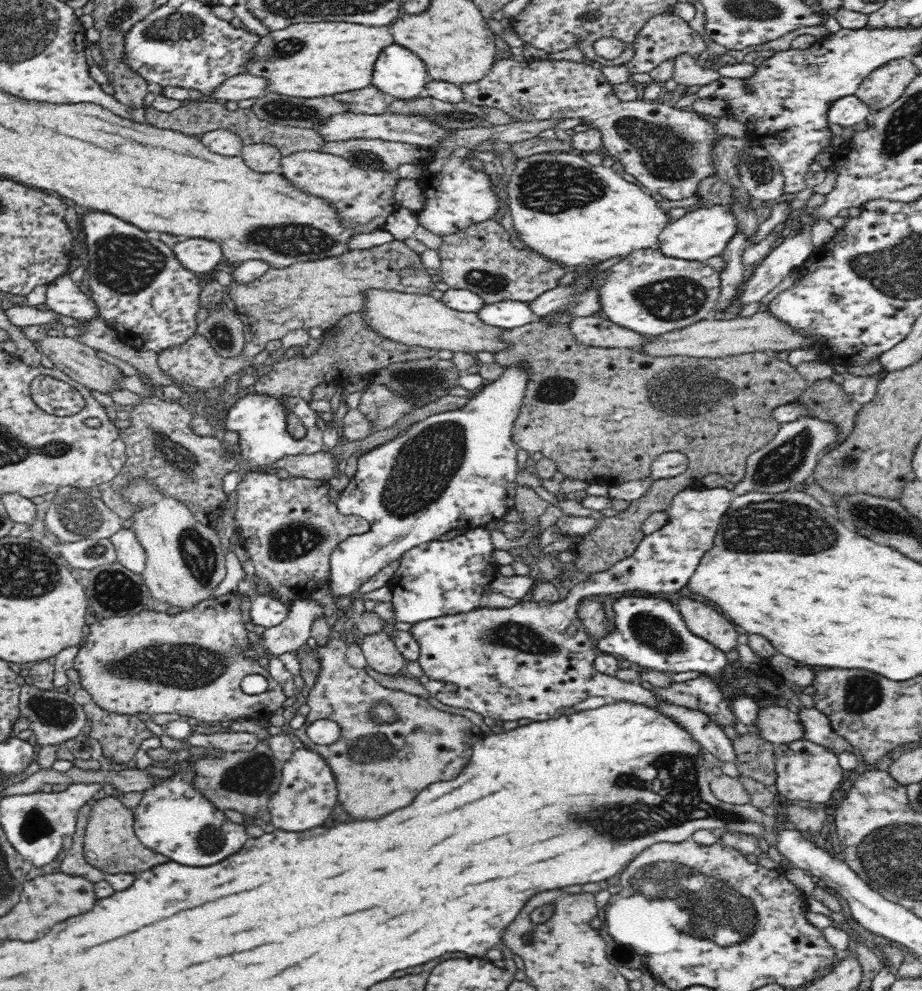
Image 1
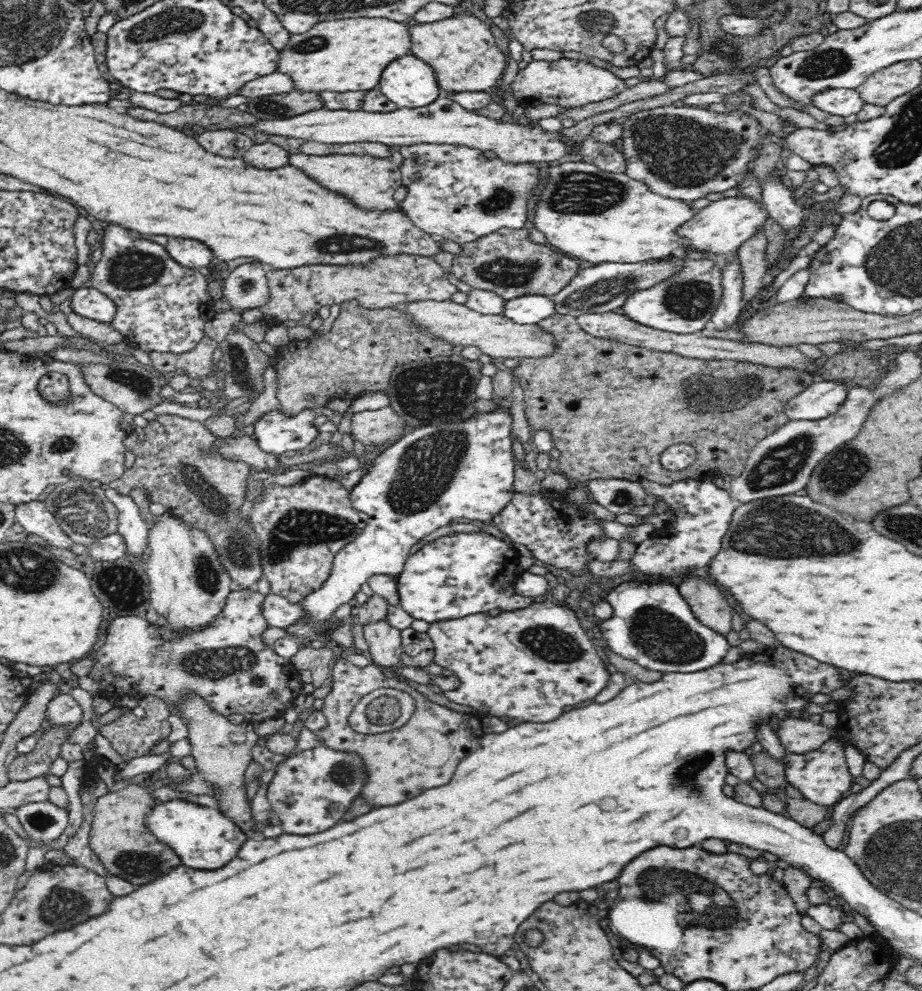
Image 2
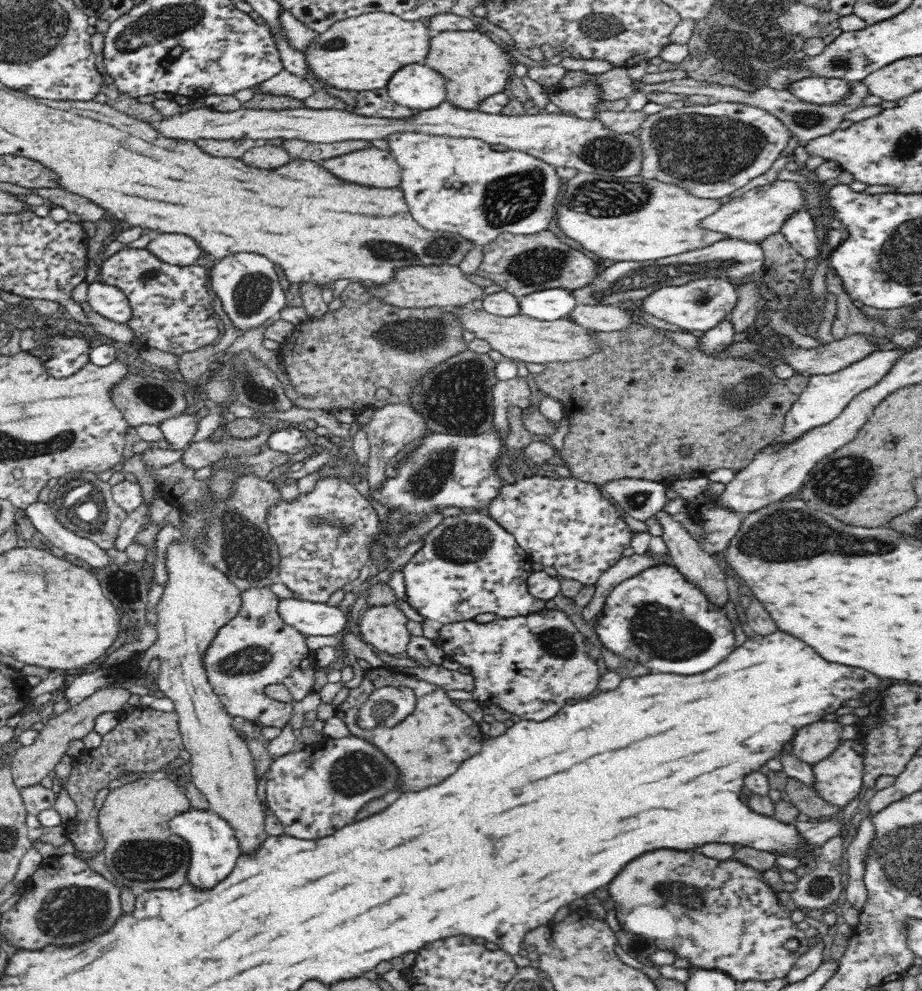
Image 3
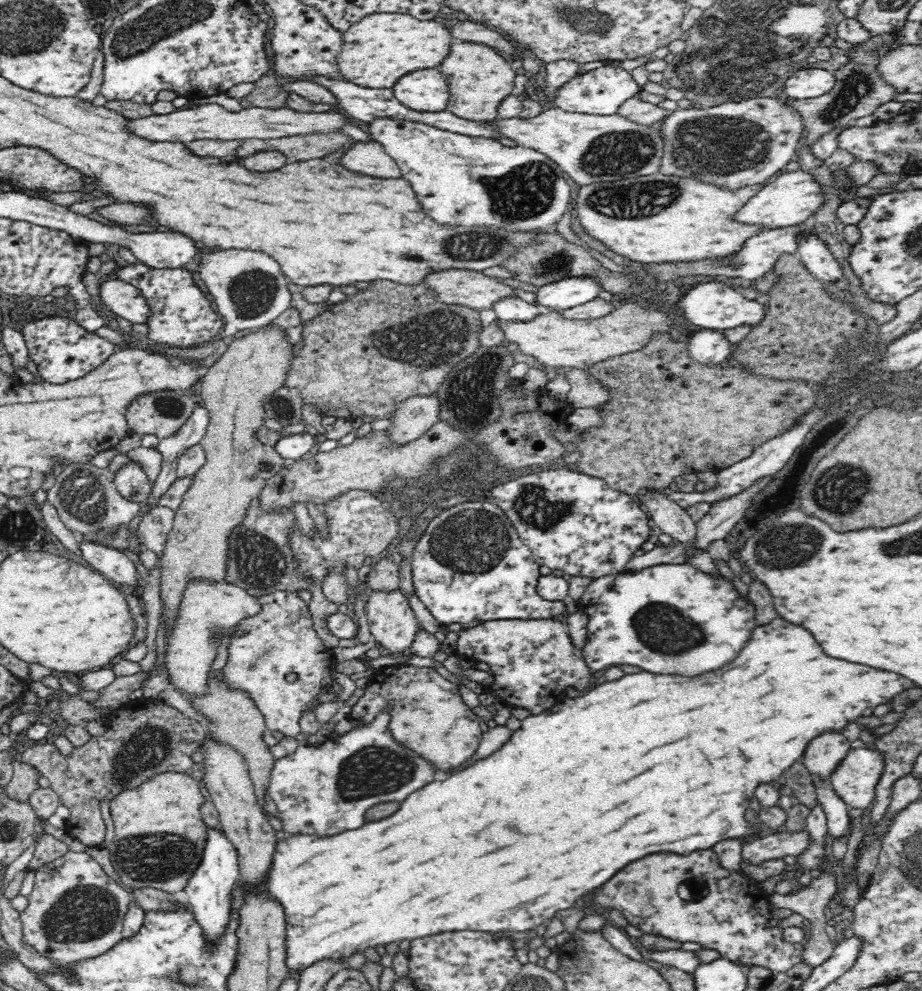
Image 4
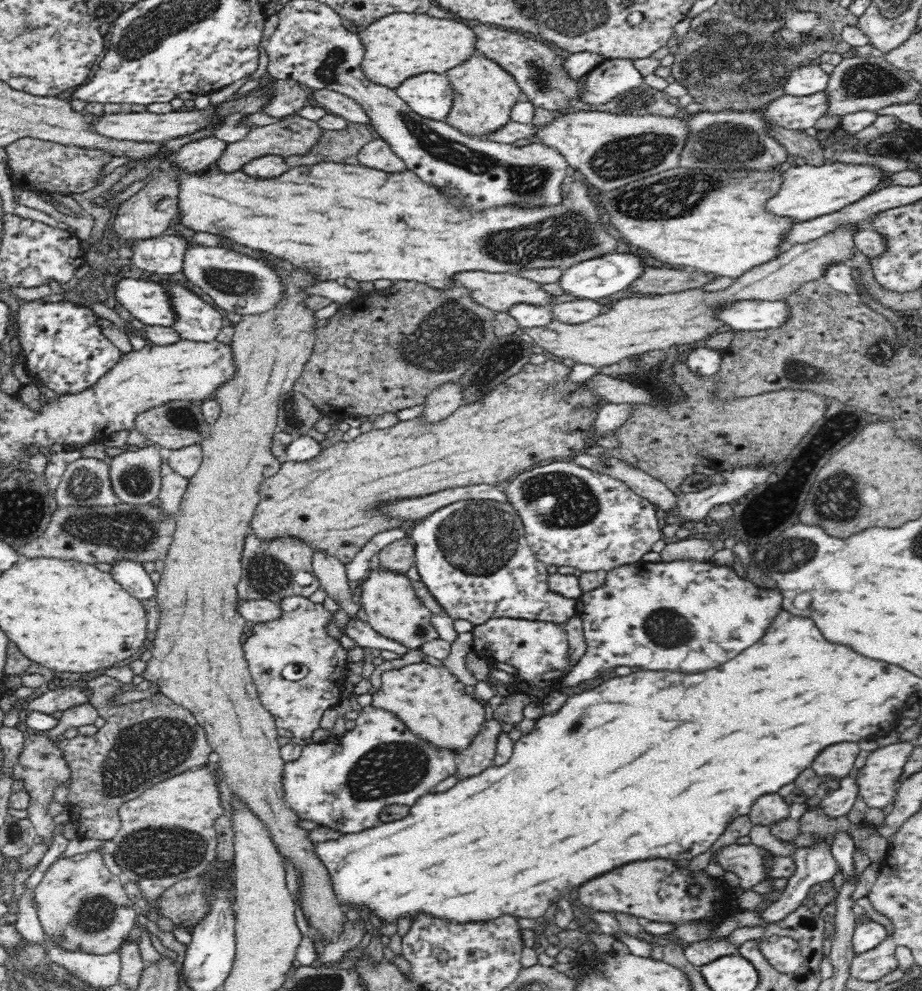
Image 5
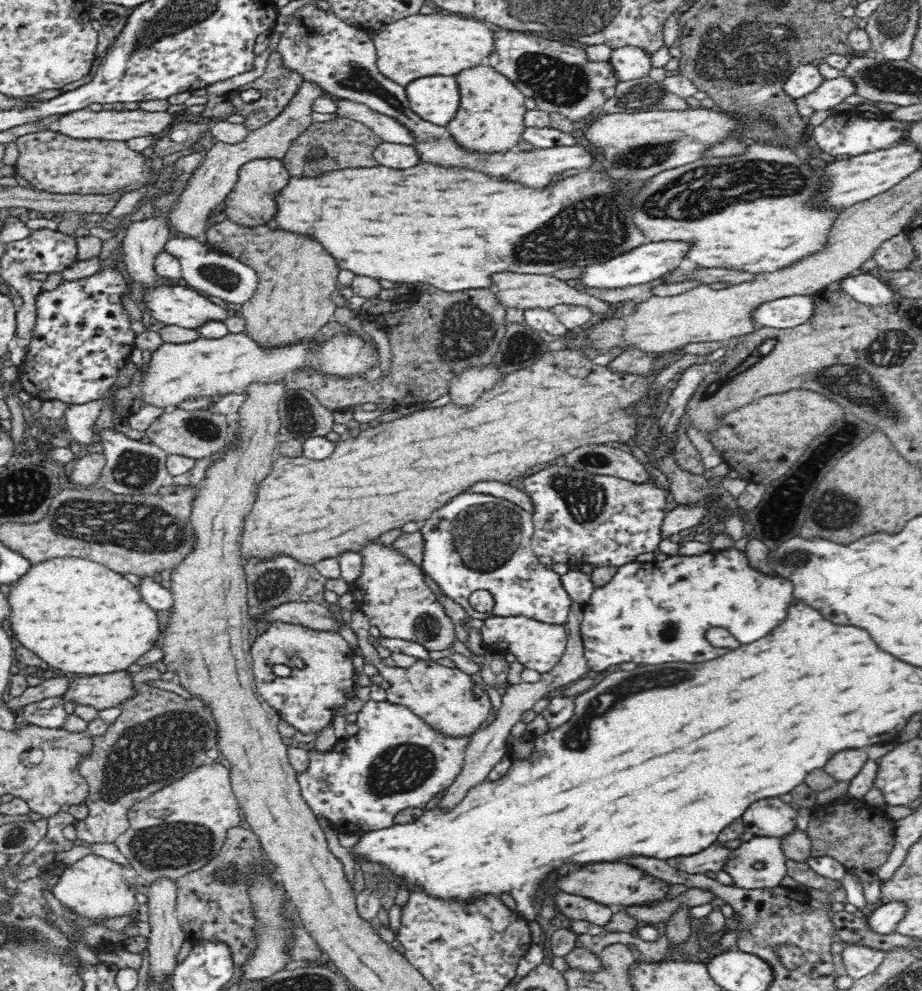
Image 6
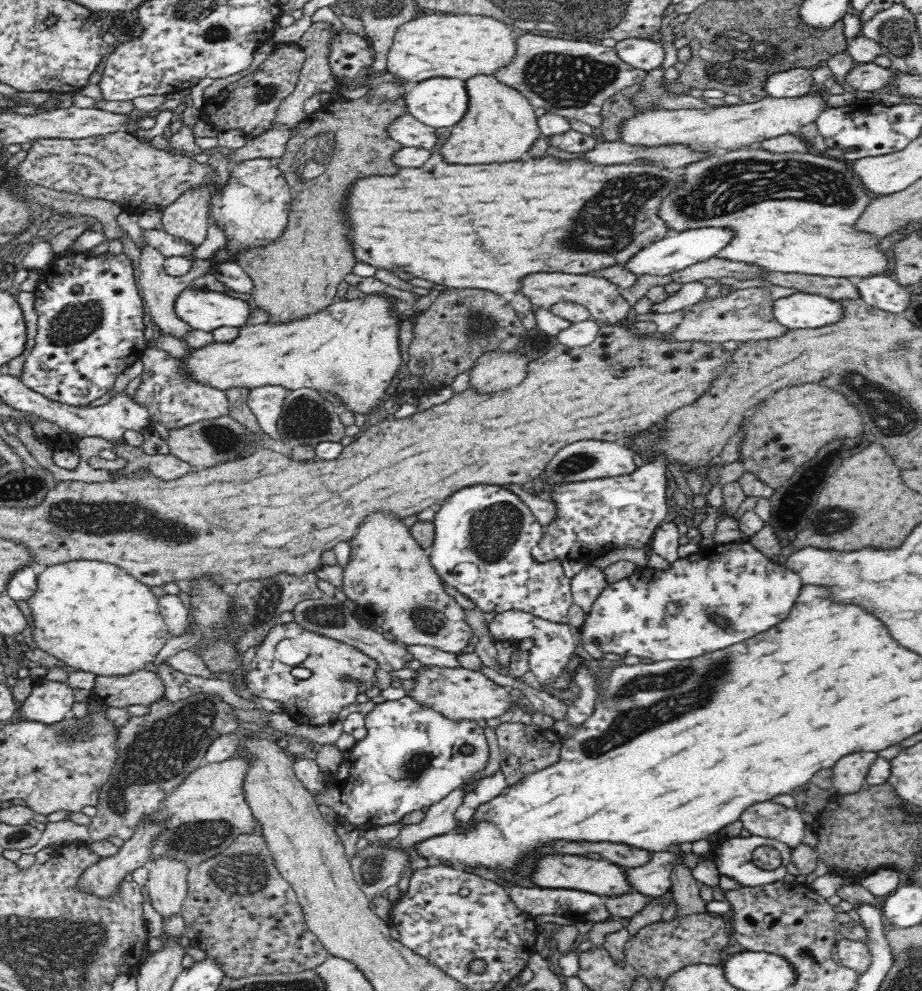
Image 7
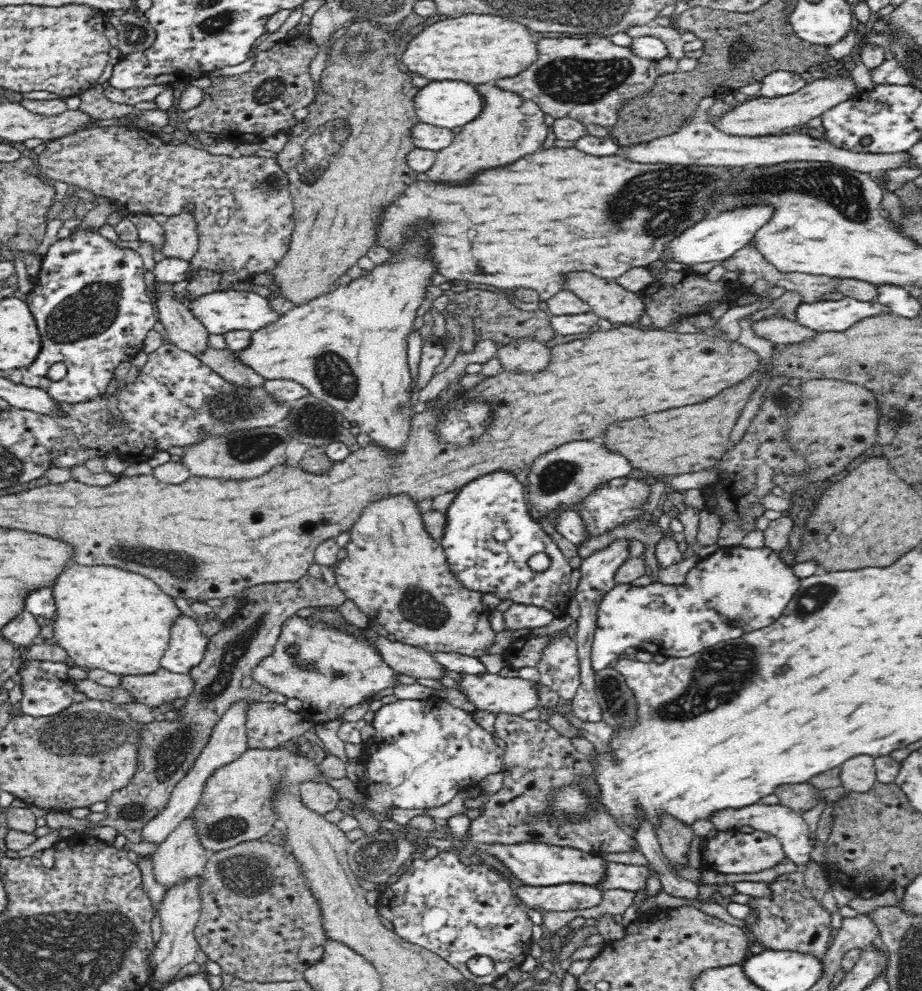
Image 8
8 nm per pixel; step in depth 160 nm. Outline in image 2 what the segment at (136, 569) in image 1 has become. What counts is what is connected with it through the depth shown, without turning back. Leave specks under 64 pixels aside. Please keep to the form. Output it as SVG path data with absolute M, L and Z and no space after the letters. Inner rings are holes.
M110 487L104 490L105 497L117 508L118 530L126 539L127 552L136 556L142 556L147 548L149 524L140 516L140 508L134 502L130 493L122 493Z

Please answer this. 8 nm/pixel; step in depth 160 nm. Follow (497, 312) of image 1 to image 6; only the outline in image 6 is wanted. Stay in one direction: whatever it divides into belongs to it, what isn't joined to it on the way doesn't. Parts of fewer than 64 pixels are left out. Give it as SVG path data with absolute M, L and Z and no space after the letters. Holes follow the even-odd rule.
M686 240L649 241L642 246L638 246L638 248L630 250L630 252L626 252L626 254L610 259L608 262L584 267L584 274L578 278L577 282L580 282L582 286L603 289L644 284L656 280L656 278L662 278L662 276L673 273L674 270L680 268L682 260L689 256L693 246L694 241Z

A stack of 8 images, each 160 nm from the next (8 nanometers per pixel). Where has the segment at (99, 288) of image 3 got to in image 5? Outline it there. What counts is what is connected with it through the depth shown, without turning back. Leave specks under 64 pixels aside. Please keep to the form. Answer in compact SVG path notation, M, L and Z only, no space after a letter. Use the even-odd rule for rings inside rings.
M124 278L116 284L115 298L144 325L172 327L178 322L169 287L144 278Z

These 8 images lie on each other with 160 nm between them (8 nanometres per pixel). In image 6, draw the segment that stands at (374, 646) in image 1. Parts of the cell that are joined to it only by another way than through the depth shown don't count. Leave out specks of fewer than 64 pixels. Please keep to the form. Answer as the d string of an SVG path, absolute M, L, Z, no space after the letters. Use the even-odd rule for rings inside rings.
M370 539L366 544L360 548L359 555L362 559L362 570L358 575L358 578L355 578L354 582L349 583L349 592L354 596L355 604L358 607L360 612L363 612L372 622L373 630L377 634L381 634L386 638L398 638L402 640L409 640L412 642L416 642L418 644L424 645L428 650L446 650L452 649L454 646L454 642L456 642L456 627L458 627L453 619L446 613L446 608L438 599L438 595L434 593L426 584L426 576L423 568L418 563L415 563L410 559L410 557L406 557L404 553L394 545L390 544L380 544L380 540Z

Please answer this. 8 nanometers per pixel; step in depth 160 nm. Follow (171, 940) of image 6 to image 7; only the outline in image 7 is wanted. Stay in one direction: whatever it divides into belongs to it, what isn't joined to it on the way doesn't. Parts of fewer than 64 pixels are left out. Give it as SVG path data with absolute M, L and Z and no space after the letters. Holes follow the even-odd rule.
M158 856L146 866L150 878L146 885L152 906L164 918L181 911L189 888L188 861L172 856Z

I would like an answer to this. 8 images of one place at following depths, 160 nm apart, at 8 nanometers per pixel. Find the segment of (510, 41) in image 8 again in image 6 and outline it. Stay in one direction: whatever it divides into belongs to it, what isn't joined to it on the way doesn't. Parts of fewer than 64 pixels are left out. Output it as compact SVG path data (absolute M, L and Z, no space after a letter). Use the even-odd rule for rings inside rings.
M446 12L433 14L415 14L402 20L383 25L378 31L372 34L376 52L378 55L377 65L385 77L396 81L402 86L409 85L410 82L424 78L425 76L457 76L465 70L476 68L484 64L486 58L496 50L497 29L489 24L474 19L473 17L450 15Z

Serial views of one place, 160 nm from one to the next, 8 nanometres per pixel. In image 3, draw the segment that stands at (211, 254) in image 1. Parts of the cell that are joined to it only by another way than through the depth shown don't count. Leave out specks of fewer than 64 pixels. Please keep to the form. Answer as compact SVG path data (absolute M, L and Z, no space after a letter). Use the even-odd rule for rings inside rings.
M154 234L145 249L160 262L174 266L196 264L202 250L184 234Z

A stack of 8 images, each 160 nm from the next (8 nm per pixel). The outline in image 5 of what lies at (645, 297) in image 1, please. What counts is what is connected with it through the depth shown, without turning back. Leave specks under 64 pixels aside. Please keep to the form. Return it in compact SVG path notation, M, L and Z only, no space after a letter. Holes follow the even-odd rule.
M761 300L734 302L720 314L726 321L726 326L732 331L778 329L792 316L793 310L788 301Z

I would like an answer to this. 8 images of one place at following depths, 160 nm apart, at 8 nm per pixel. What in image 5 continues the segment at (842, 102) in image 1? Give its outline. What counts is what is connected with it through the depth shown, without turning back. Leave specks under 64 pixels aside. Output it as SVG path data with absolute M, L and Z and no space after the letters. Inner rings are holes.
M820 65L797 66L787 78L783 92L793 97L804 97L827 88L829 74Z

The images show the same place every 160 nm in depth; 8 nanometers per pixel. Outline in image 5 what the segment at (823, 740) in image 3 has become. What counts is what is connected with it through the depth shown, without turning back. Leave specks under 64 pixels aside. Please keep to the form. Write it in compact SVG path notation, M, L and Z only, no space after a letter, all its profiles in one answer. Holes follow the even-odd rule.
M854 742L830 746L830 750L824 750L818 756L818 762L814 762L812 768L820 776L832 775L841 779L853 771L854 763L859 754L860 746Z

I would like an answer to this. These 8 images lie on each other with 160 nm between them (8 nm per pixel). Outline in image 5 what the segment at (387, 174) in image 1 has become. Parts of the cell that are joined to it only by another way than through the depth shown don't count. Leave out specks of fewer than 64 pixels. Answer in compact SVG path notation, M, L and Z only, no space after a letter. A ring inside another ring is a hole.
M377 137L364 145L361 153L358 154L358 159L364 166L386 170L386 172L399 173L407 169L404 159L394 153L390 143Z

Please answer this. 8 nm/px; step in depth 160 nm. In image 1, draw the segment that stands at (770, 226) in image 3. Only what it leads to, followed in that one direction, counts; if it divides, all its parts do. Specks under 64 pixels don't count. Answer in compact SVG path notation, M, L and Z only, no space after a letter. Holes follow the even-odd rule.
M718 204L686 213L661 230L660 245L657 249L670 258L701 262L723 254L726 245L737 233L738 224L735 215L728 213L726 207L728 206Z

